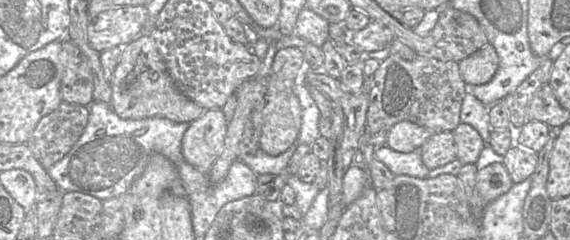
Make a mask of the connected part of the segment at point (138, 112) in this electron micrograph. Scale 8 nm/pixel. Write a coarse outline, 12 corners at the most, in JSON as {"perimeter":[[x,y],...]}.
{"perimeter":[[150,35],[122,47],[111,108],[124,119],[193,122]]}

